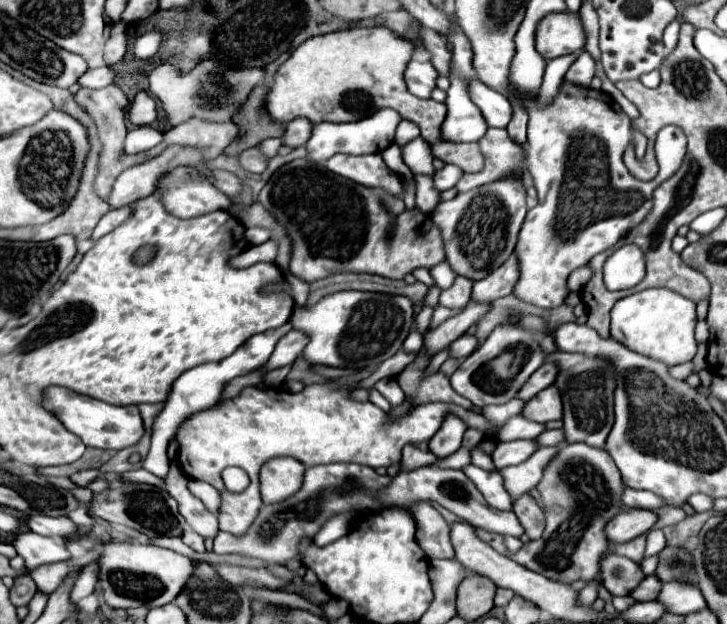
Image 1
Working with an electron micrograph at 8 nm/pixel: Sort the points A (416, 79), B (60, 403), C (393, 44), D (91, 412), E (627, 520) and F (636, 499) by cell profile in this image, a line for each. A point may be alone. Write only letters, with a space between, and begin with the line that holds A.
A
B D
C
E
F

